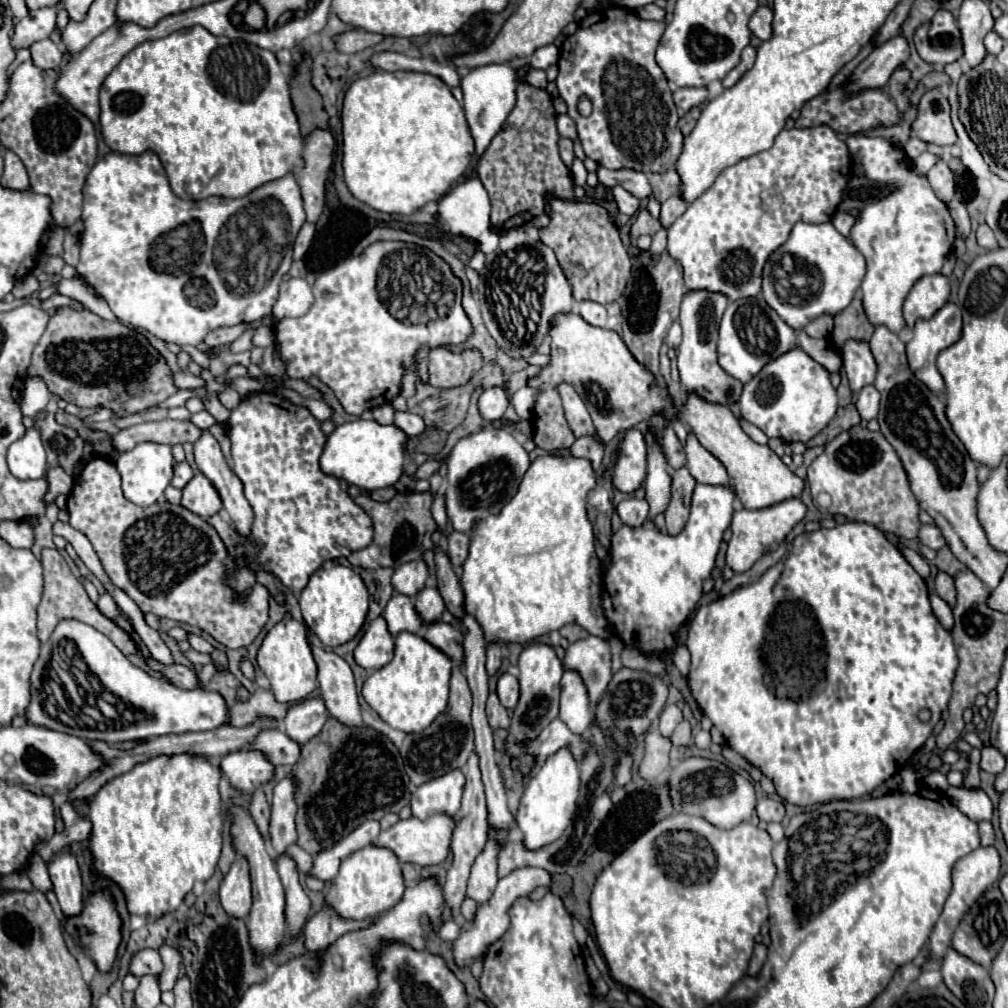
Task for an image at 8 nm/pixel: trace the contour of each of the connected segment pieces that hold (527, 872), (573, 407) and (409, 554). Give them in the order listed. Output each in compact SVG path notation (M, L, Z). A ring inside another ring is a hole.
M522 867L522 869L514 869L510 875L506 875L504 879L498 881L496 885L496 891L494 895L486 901L486 903L480 903L478 905L478 911L476 911L476 917L474 921L464 921L462 925L462 935L460 939L454 941L454 955L456 955L456 961L460 965L470 965L474 957L482 955L490 943L498 941L506 931L508 931L508 925L510 925L510 915L508 915L508 909L512 907L512 903L520 897L528 897L534 889L538 887L546 887L550 889L552 887L552 873L548 873L546 869L540 869L540 867Z
M558 383L556 385L556 391L558 395L562 397L562 407L564 407L564 415L566 415L566 421L574 433L574 437L594 437L598 439L596 435L596 429L590 421L590 413L586 409L586 405L582 403L582 399L578 397L576 389L572 383Z
M360 493L354 499L374 521L374 543L362 551L352 553L350 563L364 567L364 569L376 569L376 567L400 567L402 563L420 559L426 549L432 549L432 535L436 531L436 523L432 519L430 507L432 507L432 495L426 493L398 493L386 503L374 501L368 493Z

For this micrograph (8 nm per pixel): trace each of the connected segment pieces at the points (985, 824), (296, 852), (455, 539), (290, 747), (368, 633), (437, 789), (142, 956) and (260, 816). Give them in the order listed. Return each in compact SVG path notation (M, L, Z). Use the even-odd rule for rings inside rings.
M981 821L978 823L981 845L991 846L995 843L995 833L992 824L989 821Z
M292 845L292 847L288 847L288 851L286 851L294 861L296 861L296 865L298 865L298 871L300 873L304 873L304 875L308 875L310 873L310 869L312 869L312 855L306 855L306 851L302 851L298 845Z
M452 531L448 535L448 557L452 561L452 567L460 567L468 559L470 551L470 535Z
M270 729L270 731L260 731L258 737L252 743L252 749L262 751L272 763L282 765L282 767L294 767L300 759L302 745L290 739L284 731L280 729Z
M378 617L364 631L354 651L354 659L360 667L374 671L384 667L392 659L392 651L394 651L394 637L388 631L386 619Z
M454 769L454 771L448 771L446 775L438 777L438 779L432 779L432 781L426 781L424 785L420 785L414 795L412 795L412 815L420 817L420 819L426 819L434 813L448 813L448 815L454 815L458 809L460 809L460 799L462 799L462 791L464 791L464 773L460 769Z
M142 949L130 961L130 971L136 977L144 977L144 975L160 977L162 969L164 969L164 963L162 963L162 957L156 949Z
M260 789L254 791L252 803L250 803L250 815L252 815L258 831L262 833L262 837L266 841L270 841L270 833L268 833L268 829L270 829L270 805L266 803L266 797Z

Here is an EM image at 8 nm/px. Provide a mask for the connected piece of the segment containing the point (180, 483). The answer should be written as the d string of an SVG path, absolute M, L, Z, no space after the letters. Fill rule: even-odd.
M184 461L184 463L178 463L176 467L174 467L174 477L172 477L172 485L174 487L178 487L178 489L182 489L190 479L192 479L192 469L190 469L190 465Z

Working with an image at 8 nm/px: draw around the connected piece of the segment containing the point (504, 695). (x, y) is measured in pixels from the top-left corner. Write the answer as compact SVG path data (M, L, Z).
M504 673L500 679L498 679L498 699L500 703L506 707L506 709L514 709L518 705L518 697L520 697L520 685L518 685L518 679L510 673Z

